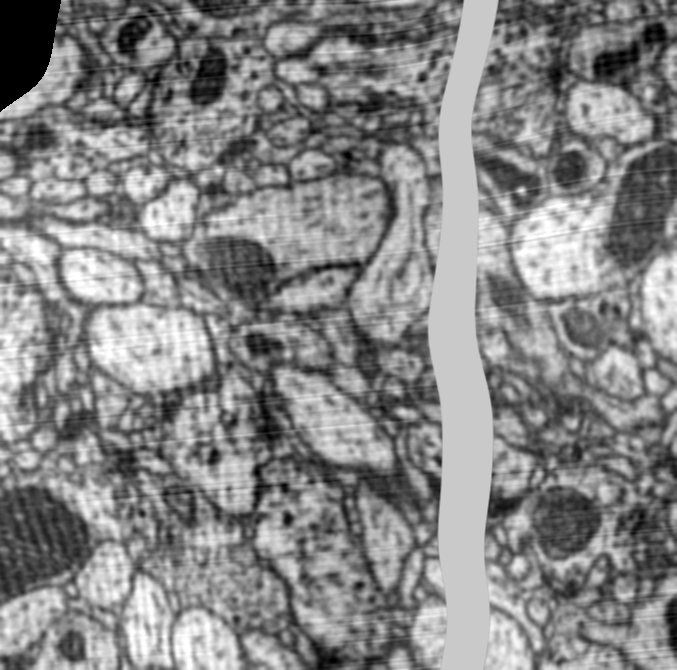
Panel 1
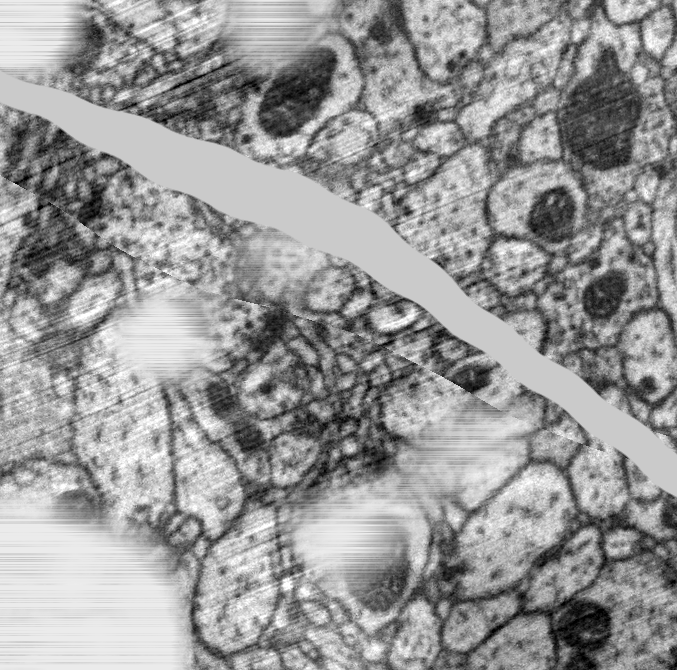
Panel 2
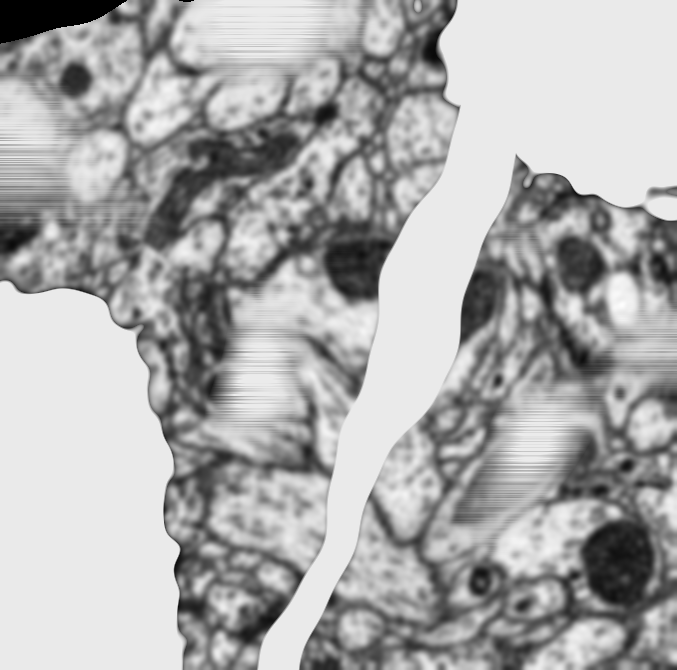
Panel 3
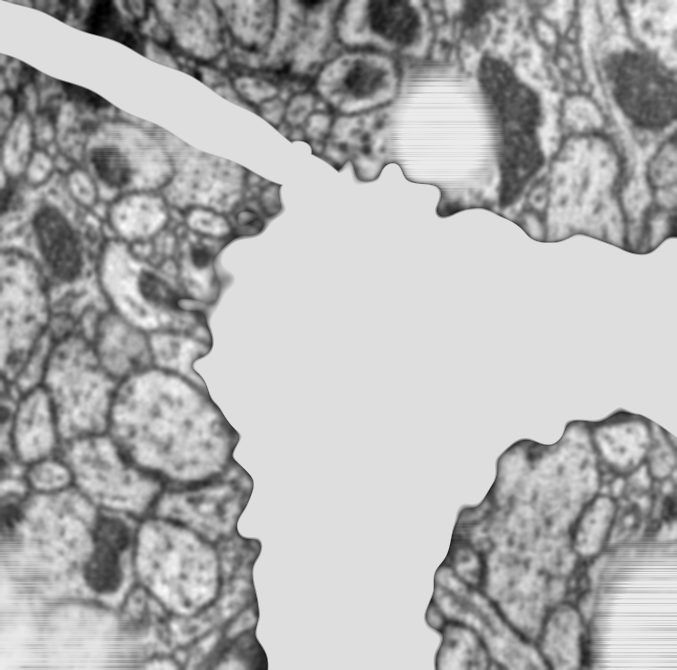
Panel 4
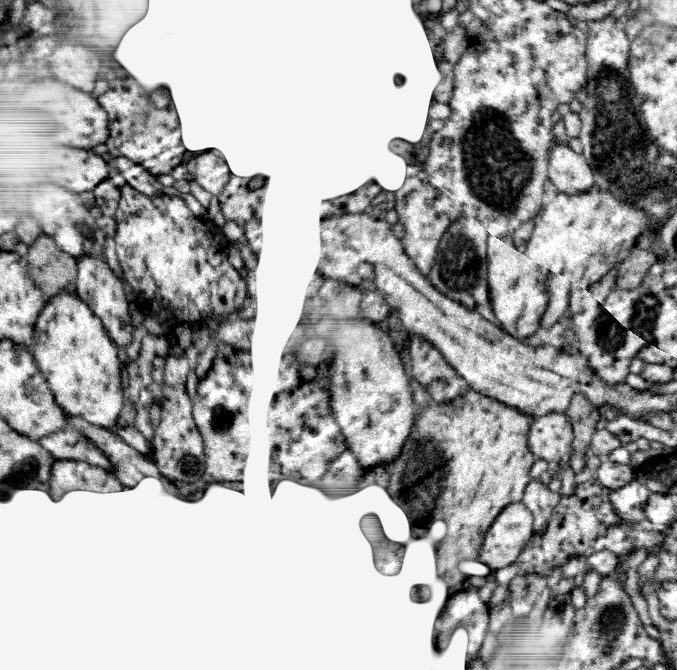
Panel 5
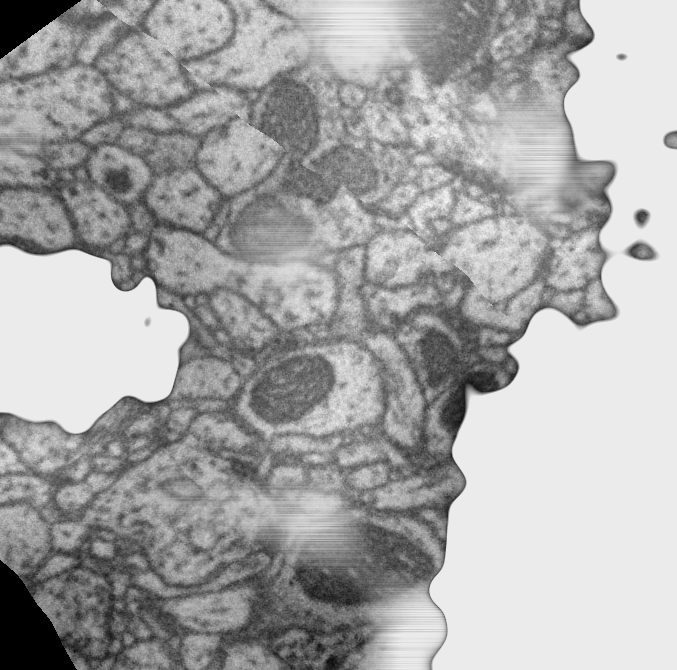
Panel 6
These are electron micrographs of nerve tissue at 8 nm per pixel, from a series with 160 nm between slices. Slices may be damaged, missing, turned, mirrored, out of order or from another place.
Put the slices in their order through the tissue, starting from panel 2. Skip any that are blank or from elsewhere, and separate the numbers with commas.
2, 4, 5, 1, 3, 6

